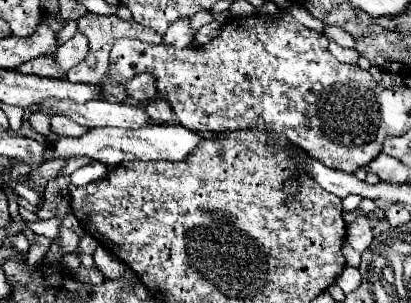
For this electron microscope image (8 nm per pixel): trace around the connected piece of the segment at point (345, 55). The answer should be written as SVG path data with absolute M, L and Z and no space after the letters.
M330 42L330 46L328 46L328 50L340 60L340 62L348 62L348 64L354 64L356 60L358 60L358 52L356 50L350 50L350 48L342 48L342 46L338 46L336 42Z

